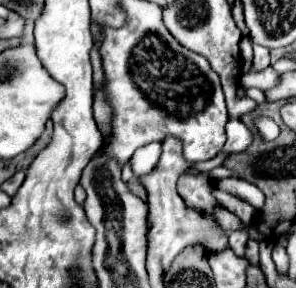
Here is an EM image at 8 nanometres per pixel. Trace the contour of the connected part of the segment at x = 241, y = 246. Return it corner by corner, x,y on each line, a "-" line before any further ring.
241,228
241,230
229,230
229,246
231,246
231,250
233,250
237,256
243,256
247,238
249,238
249,236
247,236
247,228

